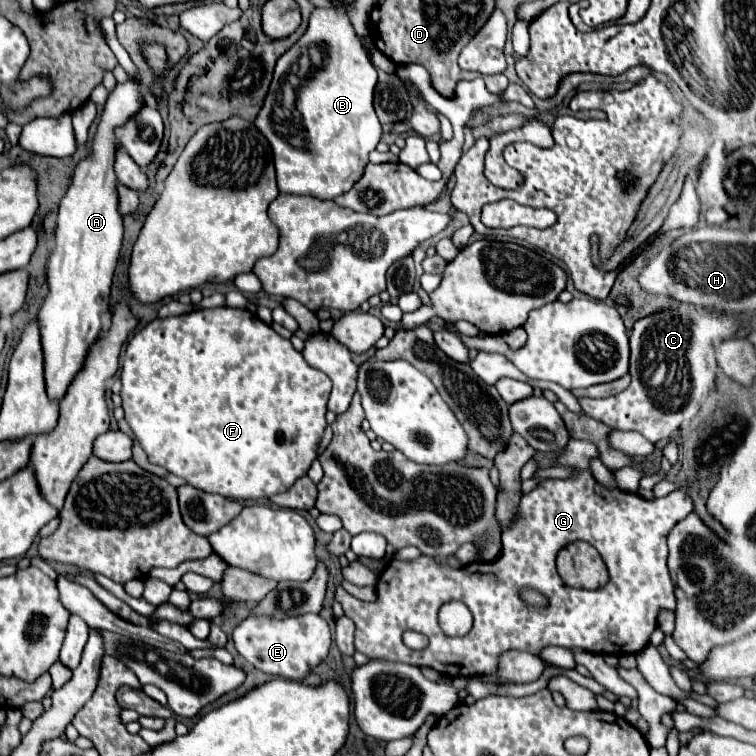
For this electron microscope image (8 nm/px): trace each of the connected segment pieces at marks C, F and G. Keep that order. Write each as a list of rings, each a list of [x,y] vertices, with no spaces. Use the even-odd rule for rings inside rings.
[[[680,304],[678,310],[646,316],[630,332],[630,386],[610,398],[578,398],[584,414],[616,430],[634,430],[652,444],[668,438],[686,420],[694,418],[700,402],[716,384],[718,364],[714,344],[734,336],[738,320],[730,314],[718,314],[692,304]]]
[[[208,308],[208,310],[196,310],[182,316],[170,316],[170,318],[156,318],[150,324],[146,324],[140,332],[136,332],[126,346],[126,356],[122,362],[122,406],[126,412],[126,422],[130,424],[132,432],[138,436],[140,446],[148,454],[148,460],[152,464],[158,464],[166,468],[168,472],[184,478],[190,486],[196,486],[198,490],[236,498],[236,500],[256,500],[256,498],[268,498],[278,492],[286,492],[294,480],[306,476],[310,464],[316,460],[316,448],[322,438],[322,432],[326,428],[326,402],[330,396],[330,380],[324,376],[324,372],[308,366],[304,362],[304,356],[294,350],[290,340],[284,340],[278,336],[268,324],[264,324],[256,314],[248,310],[238,308]]]
[[[570,440],[564,448],[564,452],[558,454],[556,462],[560,466],[568,466],[574,470],[570,478],[564,480],[544,480],[540,482],[532,492],[524,494],[518,504],[518,512],[508,528],[501,533],[502,550],[498,558],[492,562],[474,562],[462,568],[452,568],[448,564],[440,564],[430,556],[420,556],[416,560],[404,562],[404,560],[392,560],[382,572],[376,586],[378,600],[376,602],[362,602],[350,596],[342,586],[336,590],[336,600],[344,606],[344,614],[354,620],[356,624],[356,650],[370,656],[370,658],[384,658],[384,660],[396,660],[406,662],[412,666],[428,666],[438,670],[440,674],[448,678],[458,676],[480,676],[494,672],[498,666],[498,656],[504,650],[526,650],[530,654],[538,654],[546,646],[564,646],[564,648],[582,648],[594,654],[614,654],[614,656],[626,656],[626,654],[638,654],[644,646],[648,646],[650,634],[656,630],[656,618],[660,610],[676,610],[676,596],[674,596],[674,584],[670,580],[668,568],[666,568],[666,536],[672,530],[672,524],[678,524],[684,520],[692,510],[694,504],[688,494],[682,490],[676,490],[664,498],[656,498],[654,502],[646,502],[638,494],[624,492],[620,488],[606,488],[602,482],[598,482],[590,470],[590,460],[598,458],[596,444],[588,440]],[[584,540],[592,544],[606,568],[608,568],[608,584],[604,584],[600,590],[578,590],[570,588],[562,582],[556,570],[556,554],[570,542]],[[522,588],[536,588],[544,596],[548,596],[550,606],[548,608],[530,608],[526,604],[518,604],[516,592]],[[460,600],[464,602],[472,616],[474,626],[470,634],[462,638],[450,638],[442,632],[438,624],[438,610],[444,602]],[[414,630],[424,634],[430,644],[416,652],[404,646],[402,632]]]

